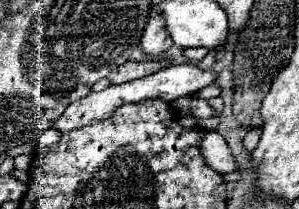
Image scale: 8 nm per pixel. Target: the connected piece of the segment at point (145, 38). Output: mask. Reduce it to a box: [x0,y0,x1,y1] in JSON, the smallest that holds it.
[141,16,173,56]

